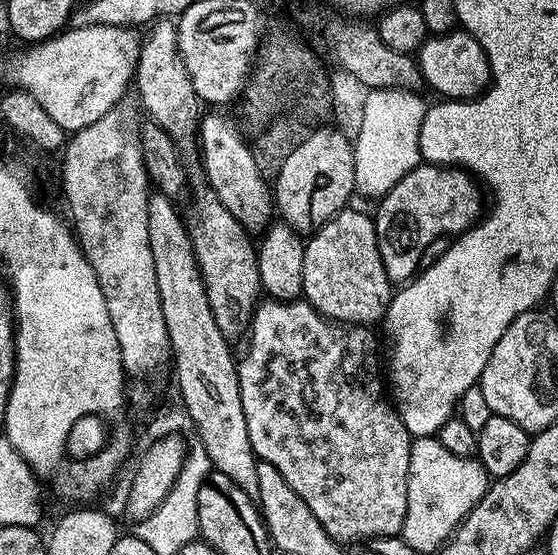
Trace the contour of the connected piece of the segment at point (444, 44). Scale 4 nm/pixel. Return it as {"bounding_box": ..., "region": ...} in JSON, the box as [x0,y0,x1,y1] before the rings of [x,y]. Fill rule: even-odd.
{"bounding_box":[418,28,492,100],"region":[[[457,28],[448,34],[429,36],[421,44],[418,51],[420,72],[423,85],[440,93],[439,97],[444,100],[471,100],[488,89],[492,80],[490,64],[482,44],[474,40],[468,31]]]}

